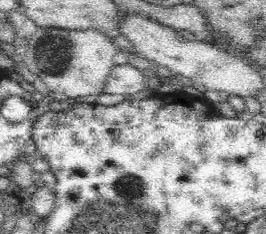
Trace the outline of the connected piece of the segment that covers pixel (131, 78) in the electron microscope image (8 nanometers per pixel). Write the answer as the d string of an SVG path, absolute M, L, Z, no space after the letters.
M126 63L124 65L114 65L111 72L105 76L105 88L103 92L107 94L135 94L146 89L147 82L145 82L145 75L133 65Z

